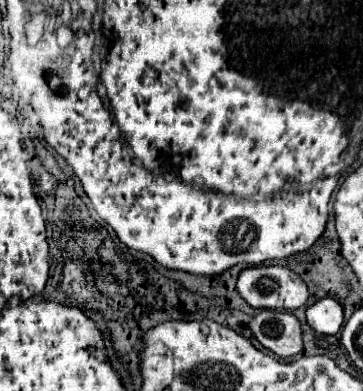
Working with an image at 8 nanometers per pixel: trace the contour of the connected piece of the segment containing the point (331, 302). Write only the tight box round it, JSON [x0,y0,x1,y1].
[306,298,342,334]

